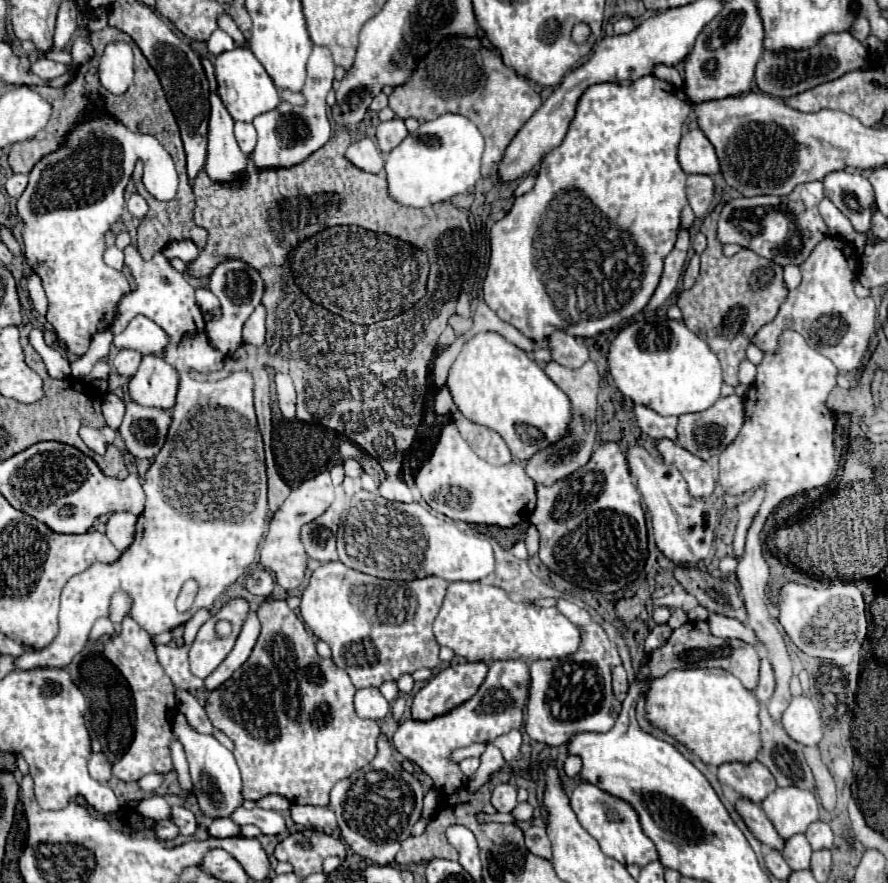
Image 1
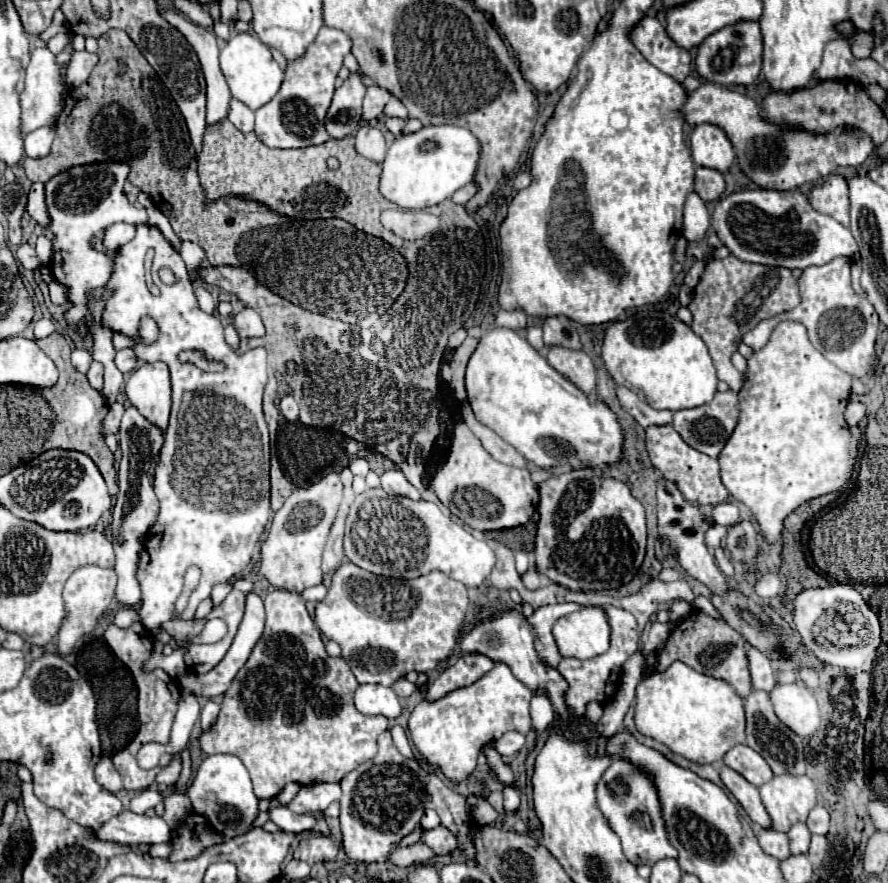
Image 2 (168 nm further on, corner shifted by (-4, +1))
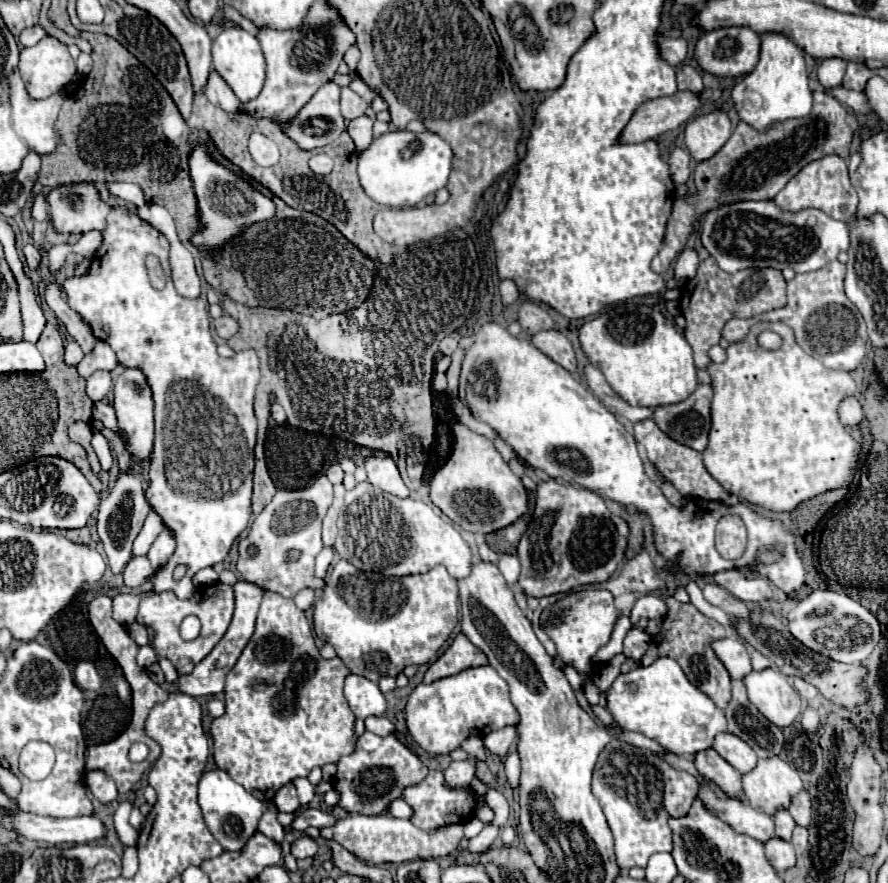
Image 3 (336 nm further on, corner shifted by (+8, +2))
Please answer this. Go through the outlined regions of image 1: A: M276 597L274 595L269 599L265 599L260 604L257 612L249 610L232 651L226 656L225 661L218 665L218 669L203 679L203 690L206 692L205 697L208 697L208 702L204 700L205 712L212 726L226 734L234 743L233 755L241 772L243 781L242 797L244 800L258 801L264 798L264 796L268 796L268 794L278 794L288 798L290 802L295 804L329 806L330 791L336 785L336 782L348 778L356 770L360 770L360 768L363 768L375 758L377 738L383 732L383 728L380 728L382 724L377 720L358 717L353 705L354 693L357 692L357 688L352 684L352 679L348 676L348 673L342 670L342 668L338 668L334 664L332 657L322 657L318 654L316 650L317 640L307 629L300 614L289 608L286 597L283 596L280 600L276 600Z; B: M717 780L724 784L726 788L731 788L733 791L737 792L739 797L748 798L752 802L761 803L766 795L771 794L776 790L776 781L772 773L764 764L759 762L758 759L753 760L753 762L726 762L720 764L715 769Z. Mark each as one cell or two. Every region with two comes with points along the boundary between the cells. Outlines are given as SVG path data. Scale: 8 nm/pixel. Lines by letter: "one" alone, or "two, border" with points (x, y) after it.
A: two, border (257, 612), (260, 630), (249, 656), (224, 681), (206, 694)
B: one

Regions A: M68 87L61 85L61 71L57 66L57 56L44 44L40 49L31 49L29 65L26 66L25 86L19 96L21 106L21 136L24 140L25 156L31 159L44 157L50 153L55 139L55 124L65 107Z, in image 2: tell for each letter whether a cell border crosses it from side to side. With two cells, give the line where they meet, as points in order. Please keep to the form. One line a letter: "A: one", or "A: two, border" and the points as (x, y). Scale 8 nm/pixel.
A: two, border (54, 126), (41, 126), (32, 130), (24, 137)

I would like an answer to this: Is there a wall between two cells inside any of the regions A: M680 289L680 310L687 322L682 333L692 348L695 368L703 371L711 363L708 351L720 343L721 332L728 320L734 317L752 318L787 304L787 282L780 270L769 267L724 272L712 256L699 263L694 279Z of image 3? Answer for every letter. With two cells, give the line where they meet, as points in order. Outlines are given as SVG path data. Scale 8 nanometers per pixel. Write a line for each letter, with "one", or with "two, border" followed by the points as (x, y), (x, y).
A: one

